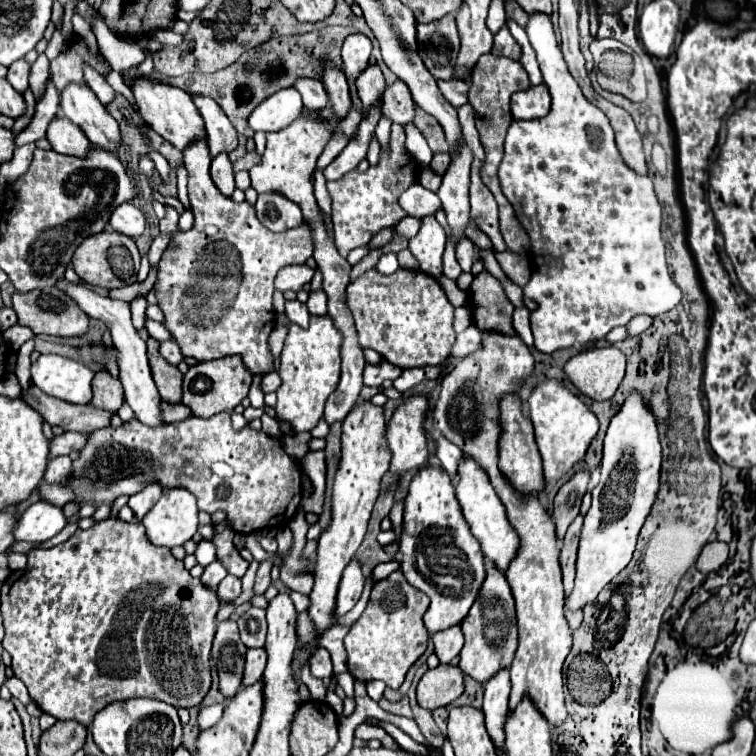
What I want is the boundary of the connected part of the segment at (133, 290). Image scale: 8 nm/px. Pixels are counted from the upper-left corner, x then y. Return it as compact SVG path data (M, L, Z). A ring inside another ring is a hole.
M156 268L150 270L148 278L140 284L130 284L126 288L116 288L116 290L110 290L110 298L118 298L118 300L124 300L124 302L132 302L134 298L138 296L148 296L148 292L152 290L156 282Z

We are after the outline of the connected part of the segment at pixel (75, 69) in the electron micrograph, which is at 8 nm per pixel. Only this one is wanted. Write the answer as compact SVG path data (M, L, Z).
M74 36L68 40L68 50L62 52L56 60L50 62L50 78L58 90L58 94L70 84L70 82L84 82L82 78L82 62L90 64L98 74L106 76L112 68L98 50L92 54L88 50L88 44L82 36Z

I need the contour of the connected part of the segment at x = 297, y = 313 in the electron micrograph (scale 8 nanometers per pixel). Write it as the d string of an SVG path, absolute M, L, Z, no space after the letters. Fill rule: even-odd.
M290 300L286 302L286 316L292 324L298 324L302 328L308 326L308 320L310 320L310 314L308 314L308 308L306 304L298 302L298 300Z

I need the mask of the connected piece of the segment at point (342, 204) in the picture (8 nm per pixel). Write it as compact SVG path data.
M392 124L390 132L390 150L380 152L380 160L376 166L370 166L366 172L352 170L344 174L336 182L326 182L328 194L332 198L332 224L336 248L342 256L348 256L350 250L366 246L374 234L384 228L394 228L406 212L400 208L400 194L416 182L418 162L404 148L404 128L400 124Z

